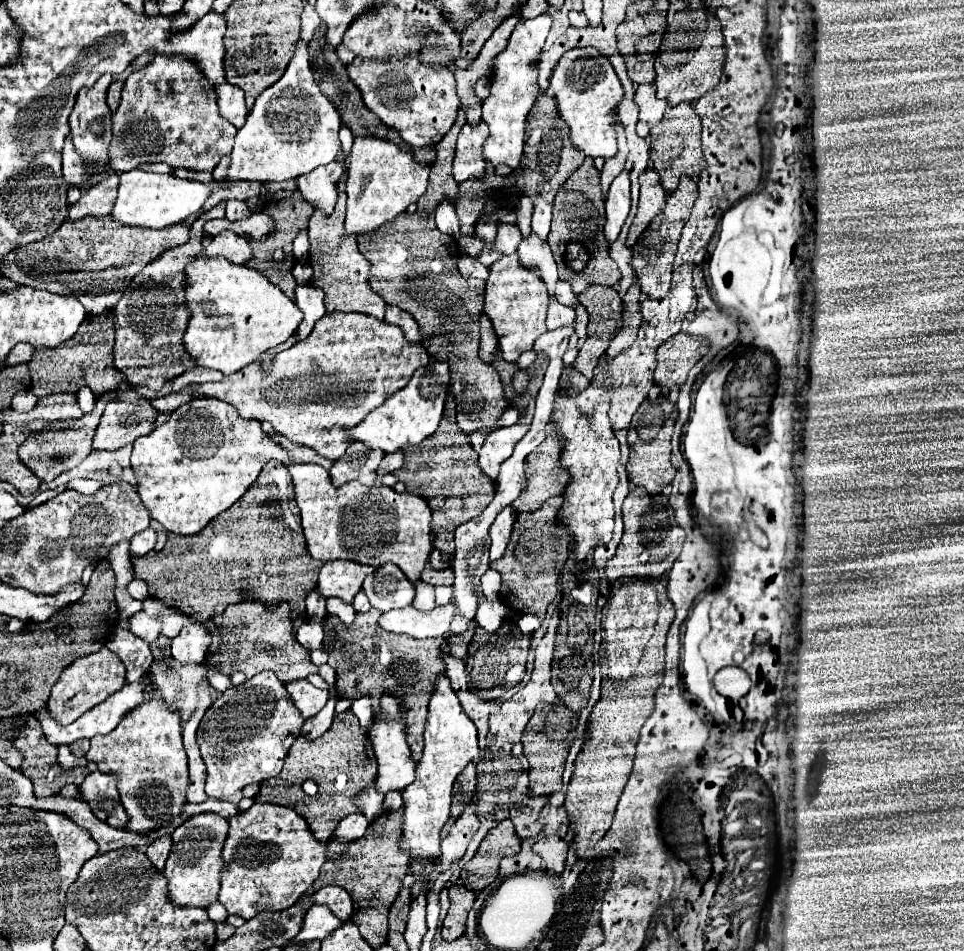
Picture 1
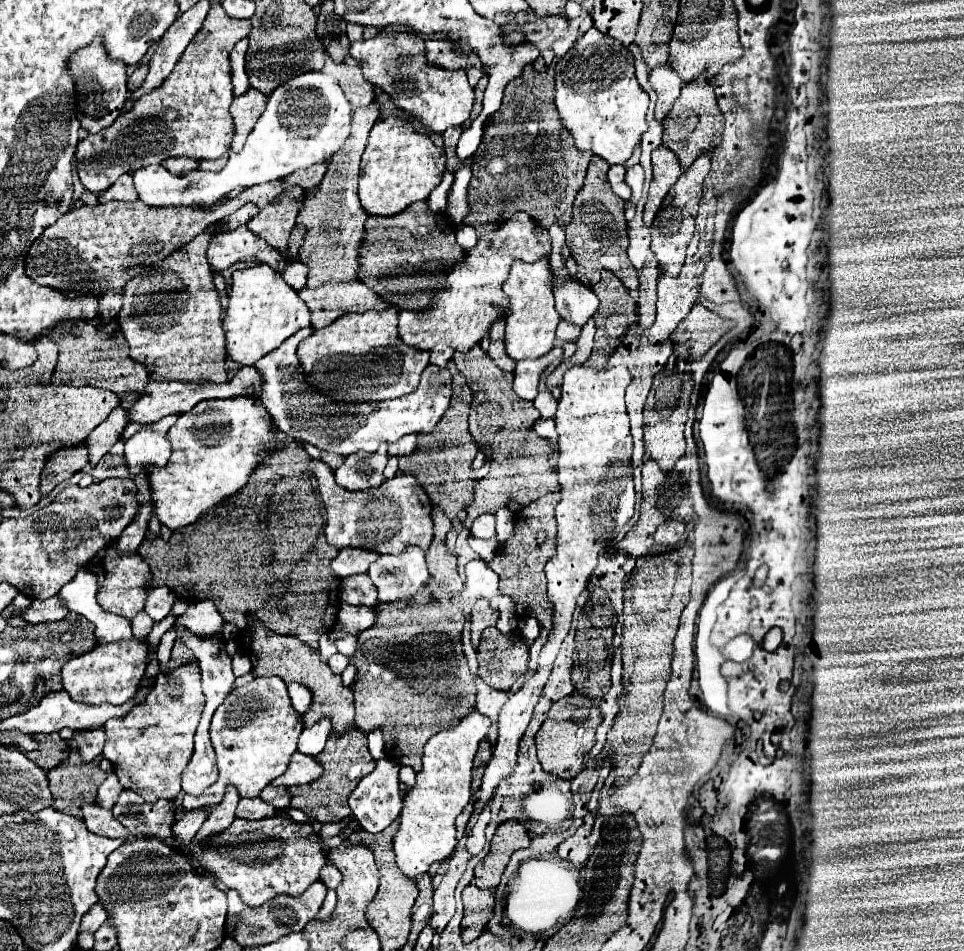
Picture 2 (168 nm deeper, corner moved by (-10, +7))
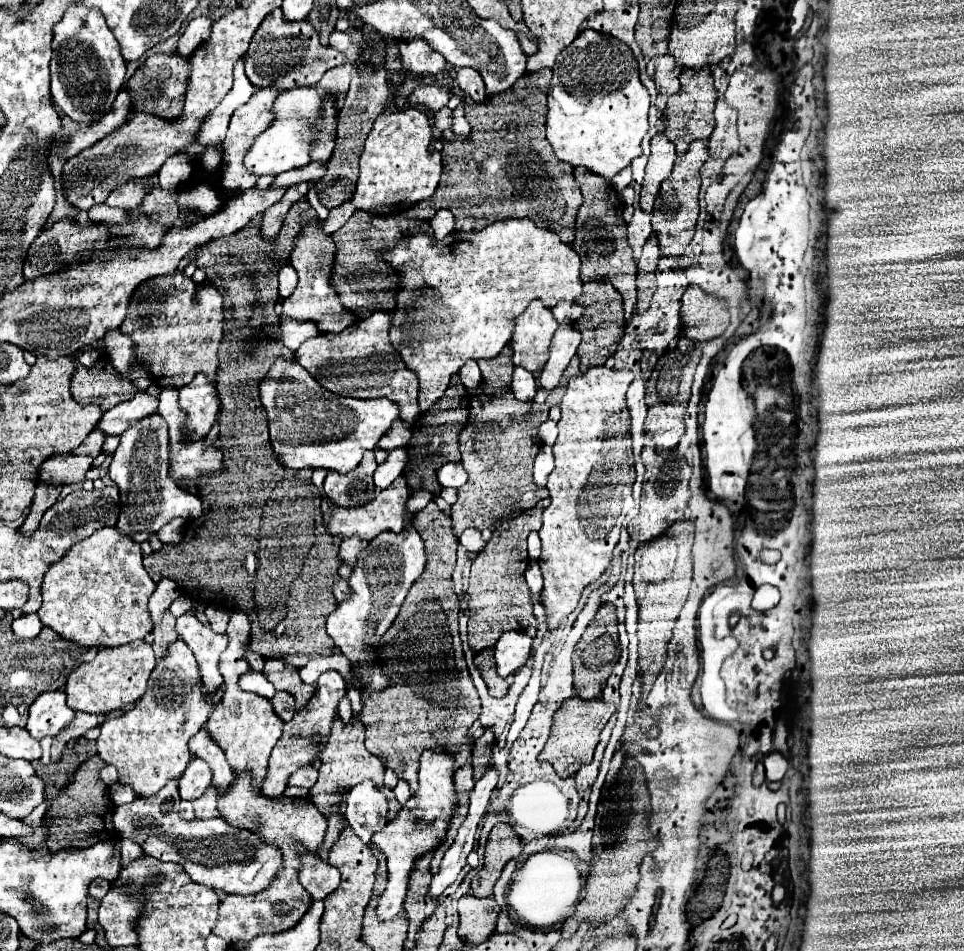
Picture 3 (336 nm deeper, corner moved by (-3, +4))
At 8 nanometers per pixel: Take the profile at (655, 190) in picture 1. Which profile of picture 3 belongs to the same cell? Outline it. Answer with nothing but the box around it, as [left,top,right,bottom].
[640,133,676,213]

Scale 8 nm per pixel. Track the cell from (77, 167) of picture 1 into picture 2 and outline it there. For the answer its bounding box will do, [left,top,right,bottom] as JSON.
[77,4,251,192]

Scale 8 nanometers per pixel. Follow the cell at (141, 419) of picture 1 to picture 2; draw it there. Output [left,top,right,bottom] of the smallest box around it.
[85,406,127,466]

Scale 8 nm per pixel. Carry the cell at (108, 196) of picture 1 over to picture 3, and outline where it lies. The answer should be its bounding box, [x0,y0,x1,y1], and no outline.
[106,183,146,209]

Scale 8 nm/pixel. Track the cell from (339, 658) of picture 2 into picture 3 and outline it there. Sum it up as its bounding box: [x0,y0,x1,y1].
[262,671,346,799]

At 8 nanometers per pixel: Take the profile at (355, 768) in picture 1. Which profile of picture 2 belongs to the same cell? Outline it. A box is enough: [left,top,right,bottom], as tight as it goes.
[291,730,375,824]

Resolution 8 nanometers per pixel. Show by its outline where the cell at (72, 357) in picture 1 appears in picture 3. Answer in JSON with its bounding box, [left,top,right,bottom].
[70,353,136,411]

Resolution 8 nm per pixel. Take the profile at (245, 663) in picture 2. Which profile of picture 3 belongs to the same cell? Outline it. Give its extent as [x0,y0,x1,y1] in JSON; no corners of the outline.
[96,639,225,797]

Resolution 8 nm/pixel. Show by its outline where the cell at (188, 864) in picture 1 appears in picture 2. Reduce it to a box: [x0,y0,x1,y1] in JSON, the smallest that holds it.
[197,788,239,840]

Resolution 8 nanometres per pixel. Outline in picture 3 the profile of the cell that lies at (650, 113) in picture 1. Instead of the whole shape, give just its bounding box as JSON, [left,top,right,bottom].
[648,55,682,111]

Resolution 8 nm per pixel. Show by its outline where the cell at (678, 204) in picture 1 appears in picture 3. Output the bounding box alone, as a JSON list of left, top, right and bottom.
[652,141,708,257]

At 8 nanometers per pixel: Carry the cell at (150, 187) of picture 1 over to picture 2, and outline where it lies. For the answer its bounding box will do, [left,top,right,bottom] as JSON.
[133,72,351,206]

